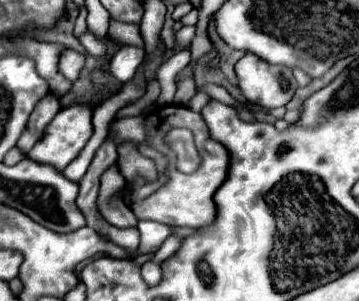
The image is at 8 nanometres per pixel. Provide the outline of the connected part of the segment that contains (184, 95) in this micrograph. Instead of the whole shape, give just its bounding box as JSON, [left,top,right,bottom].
[175,73,197,105]

